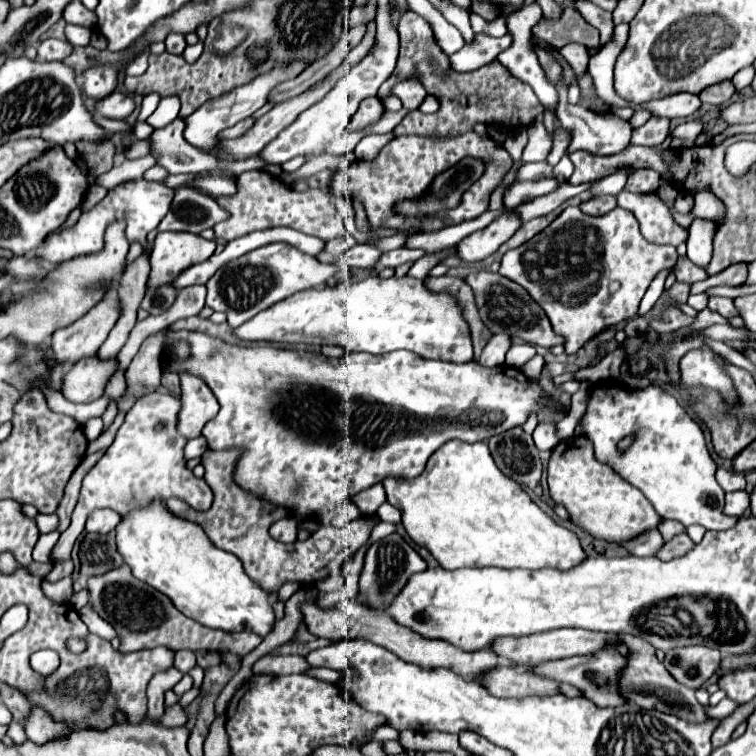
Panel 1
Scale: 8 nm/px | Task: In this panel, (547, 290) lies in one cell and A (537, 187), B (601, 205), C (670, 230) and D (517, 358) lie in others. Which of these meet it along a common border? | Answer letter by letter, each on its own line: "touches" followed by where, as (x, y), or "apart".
A: apart
B: touches (595, 215)
C: touches (639, 228)
D: apart

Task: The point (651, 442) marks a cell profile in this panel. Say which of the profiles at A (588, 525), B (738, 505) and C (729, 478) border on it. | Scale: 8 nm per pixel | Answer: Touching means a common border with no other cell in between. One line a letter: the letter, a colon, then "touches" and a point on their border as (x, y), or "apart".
A: touches (622, 476)
B: touches (724, 507)
C: touches (718, 481)

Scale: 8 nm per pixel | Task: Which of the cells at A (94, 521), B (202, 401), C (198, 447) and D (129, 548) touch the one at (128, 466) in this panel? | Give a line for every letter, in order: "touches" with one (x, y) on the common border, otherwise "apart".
A: touches (100, 509)
B: touches (176, 422)
C: touches (183, 451)
D: touches (142, 507)

